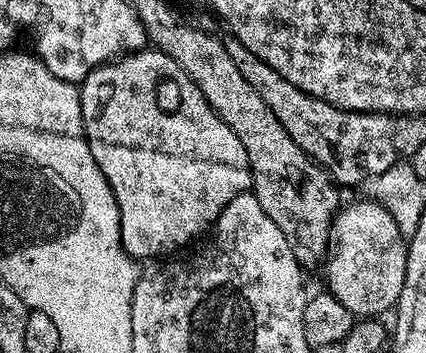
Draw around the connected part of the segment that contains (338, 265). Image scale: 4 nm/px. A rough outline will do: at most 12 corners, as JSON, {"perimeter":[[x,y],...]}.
{"perimeter":[[377,202],[332,220],[323,267],[354,316],[391,311],[408,247]]}

